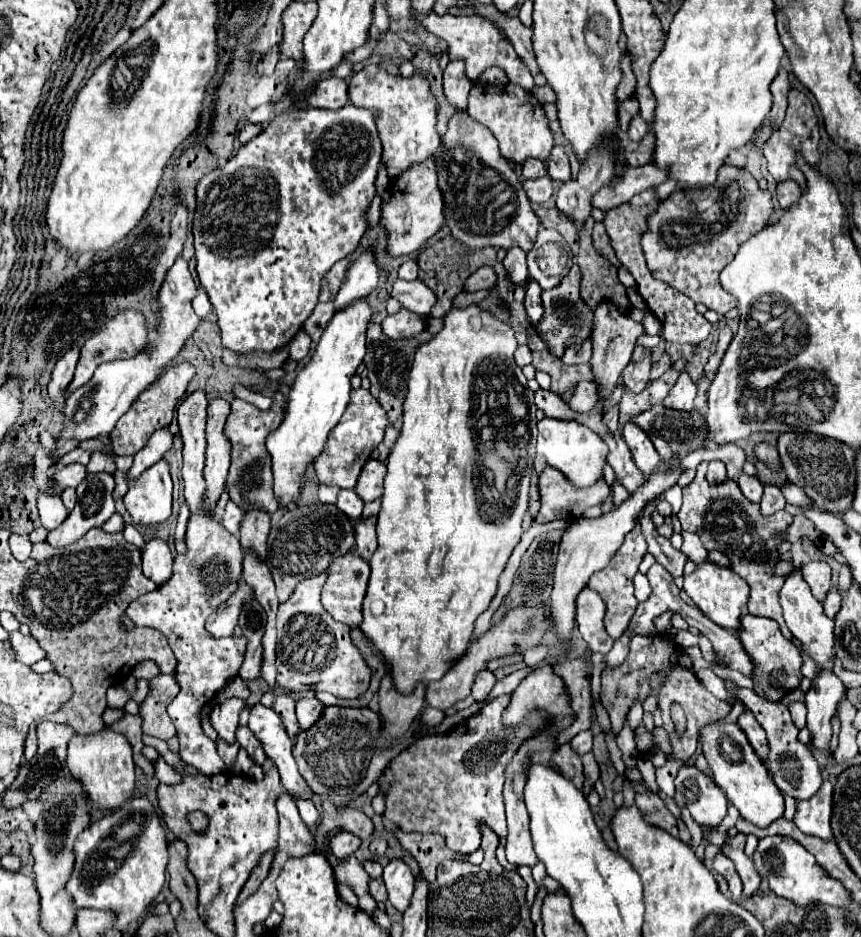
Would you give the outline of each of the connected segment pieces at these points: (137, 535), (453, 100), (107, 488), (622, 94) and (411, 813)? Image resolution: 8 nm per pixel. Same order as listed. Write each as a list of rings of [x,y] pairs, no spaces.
[[[127,524],[127,526],[125,526],[125,530],[123,530],[123,536],[125,536],[125,540],[127,540],[127,542],[135,544],[135,546],[137,546],[141,552],[145,550],[145,538],[141,536],[141,532],[139,532],[135,526]]]
[[[461,60],[449,62],[443,72],[443,94],[455,110],[467,110],[467,96],[471,90],[471,80],[465,76],[465,66]]]
[[[87,474],[87,478],[77,486],[77,506],[57,530],[49,532],[47,542],[53,548],[69,546],[77,542],[89,528],[107,522],[115,512],[115,502],[111,500],[113,488],[115,480],[111,474]]]
[[[629,52],[621,60],[621,70],[623,70],[623,80],[621,80],[619,88],[617,88],[617,98],[627,100],[627,98],[633,96],[633,90],[635,90],[635,84],[637,84],[633,68],[631,68],[631,54]]]
[[[509,696],[495,698],[489,702],[479,714],[463,720],[447,734],[427,736],[417,744],[409,746],[405,752],[395,756],[391,764],[379,776],[379,792],[385,794],[385,818],[397,824],[403,832],[437,832],[445,838],[447,846],[459,854],[473,854],[481,848],[481,834],[477,830],[477,820],[485,820],[485,824],[505,840],[507,824],[505,824],[505,810],[503,810],[503,782],[505,782],[505,768],[511,756],[517,752],[523,740],[535,736],[543,730],[549,722],[545,712],[529,714],[527,722],[521,728],[505,730],[501,726],[501,714],[509,704]]]

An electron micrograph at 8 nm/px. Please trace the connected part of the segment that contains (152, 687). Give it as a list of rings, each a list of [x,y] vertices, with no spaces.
[[[159,674],[149,682],[149,694],[145,702],[139,706],[143,716],[143,732],[147,736],[155,736],[161,740],[169,740],[177,734],[173,720],[167,714],[167,706],[177,696],[179,686],[175,682],[175,676]]]

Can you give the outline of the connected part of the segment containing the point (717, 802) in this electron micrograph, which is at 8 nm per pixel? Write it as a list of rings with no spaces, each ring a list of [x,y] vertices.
[[[683,764],[675,778],[675,802],[687,808],[697,824],[717,826],[727,814],[723,790],[697,766]]]

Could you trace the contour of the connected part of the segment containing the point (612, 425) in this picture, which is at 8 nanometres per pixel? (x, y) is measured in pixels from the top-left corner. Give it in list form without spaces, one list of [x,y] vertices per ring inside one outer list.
[[[613,406],[613,408],[605,410],[603,422],[607,424],[607,428],[609,428],[611,432],[617,432],[617,426],[619,426],[619,406]]]

